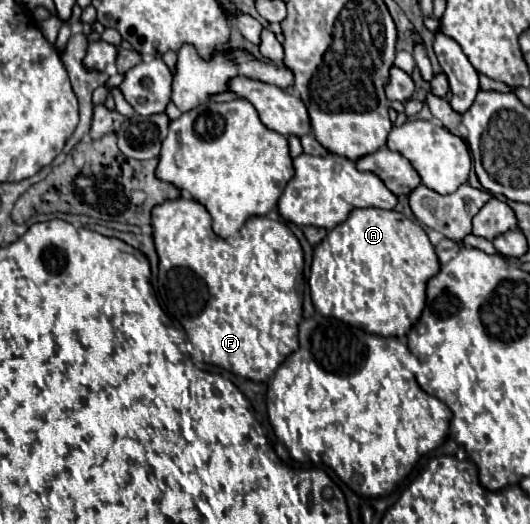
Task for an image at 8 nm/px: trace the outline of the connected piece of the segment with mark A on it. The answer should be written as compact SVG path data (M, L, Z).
M354 209L348 219L336 225L320 245L314 249L310 295L318 313L324 317L336 317L352 327L358 327L372 335L404 337L410 327L420 319L426 307L426 281L440 271L440 261L434 247L422 229L422 225L404 217L398 211L386 209Z

